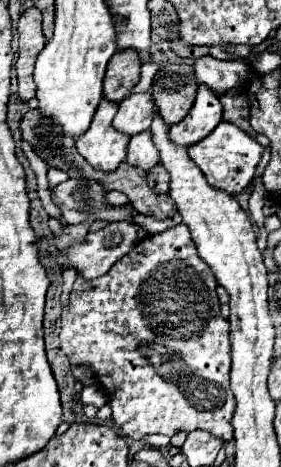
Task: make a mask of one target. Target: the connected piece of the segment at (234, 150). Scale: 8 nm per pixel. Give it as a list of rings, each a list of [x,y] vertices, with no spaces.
[[[220,121],[216,129],[208,137],[204,137],[204,141],[198,141],[196,145],[188,147],[188,155],[202,169],[204,177],[212,187],[236,195],[244,191],[244,187],[248,187],[248,183],[252,181],[254,169],[262,157],[262,145],[256,139],[248,137],[240,127],[228,121]]]

